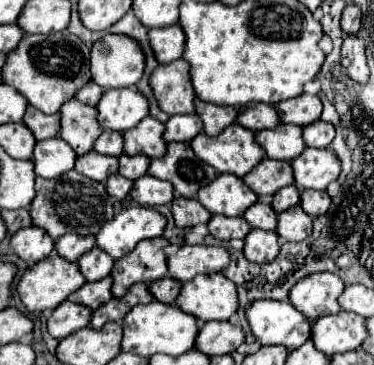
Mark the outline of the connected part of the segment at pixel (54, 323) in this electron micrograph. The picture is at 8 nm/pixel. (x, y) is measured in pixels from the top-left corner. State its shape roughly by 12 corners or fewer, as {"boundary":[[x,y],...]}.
{"boundary":[[64,301],[48,319],[48,333],[64,339],[88,327],[92,311]]}

